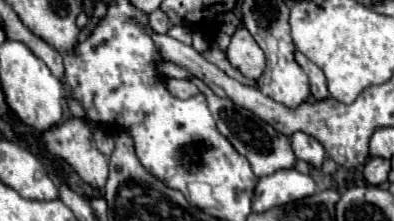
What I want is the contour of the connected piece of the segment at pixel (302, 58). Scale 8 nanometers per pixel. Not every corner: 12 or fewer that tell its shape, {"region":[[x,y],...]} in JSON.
{"region":[[295,50],[297,64],[311,80],[311,94],[317,100],[329,96],[325,76],[305,54]]}

